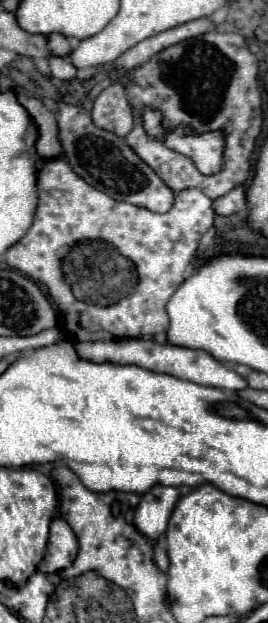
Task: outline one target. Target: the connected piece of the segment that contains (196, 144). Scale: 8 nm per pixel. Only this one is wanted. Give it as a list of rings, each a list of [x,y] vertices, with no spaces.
[[[172,130],[164,138],[164,146],[192,158],[200,174],[216,174],[224,166],[224,138],[220,134],[188,134],[188,130]]]

